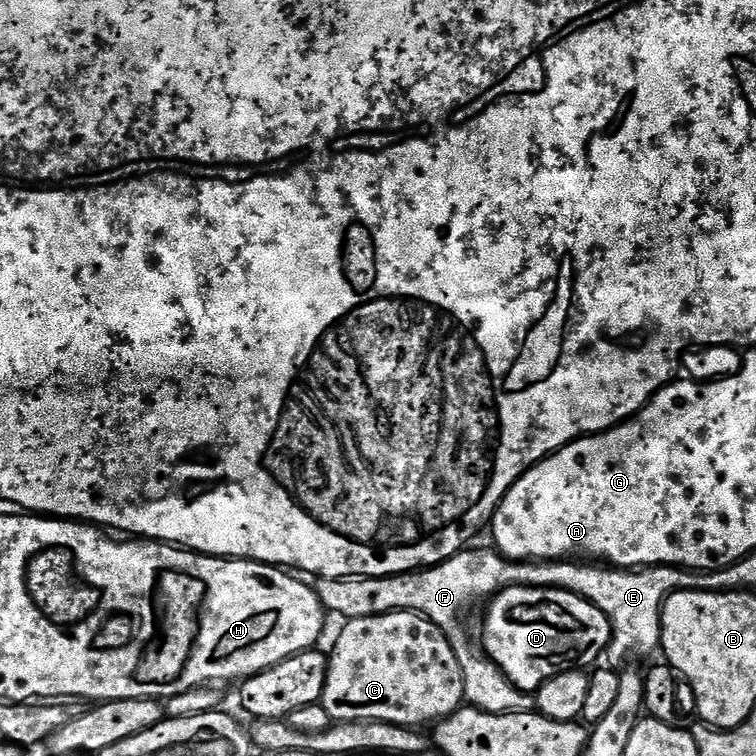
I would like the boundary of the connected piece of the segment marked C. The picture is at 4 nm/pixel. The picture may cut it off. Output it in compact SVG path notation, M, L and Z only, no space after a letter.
M387 612L381 616L358 618L343 625L328 656L322 709L329 721L349 724L355 720L377 720L415 729L416 724L435 725L454 714L465 703L462 666L452 649L452 641L434 622L419 612Z

